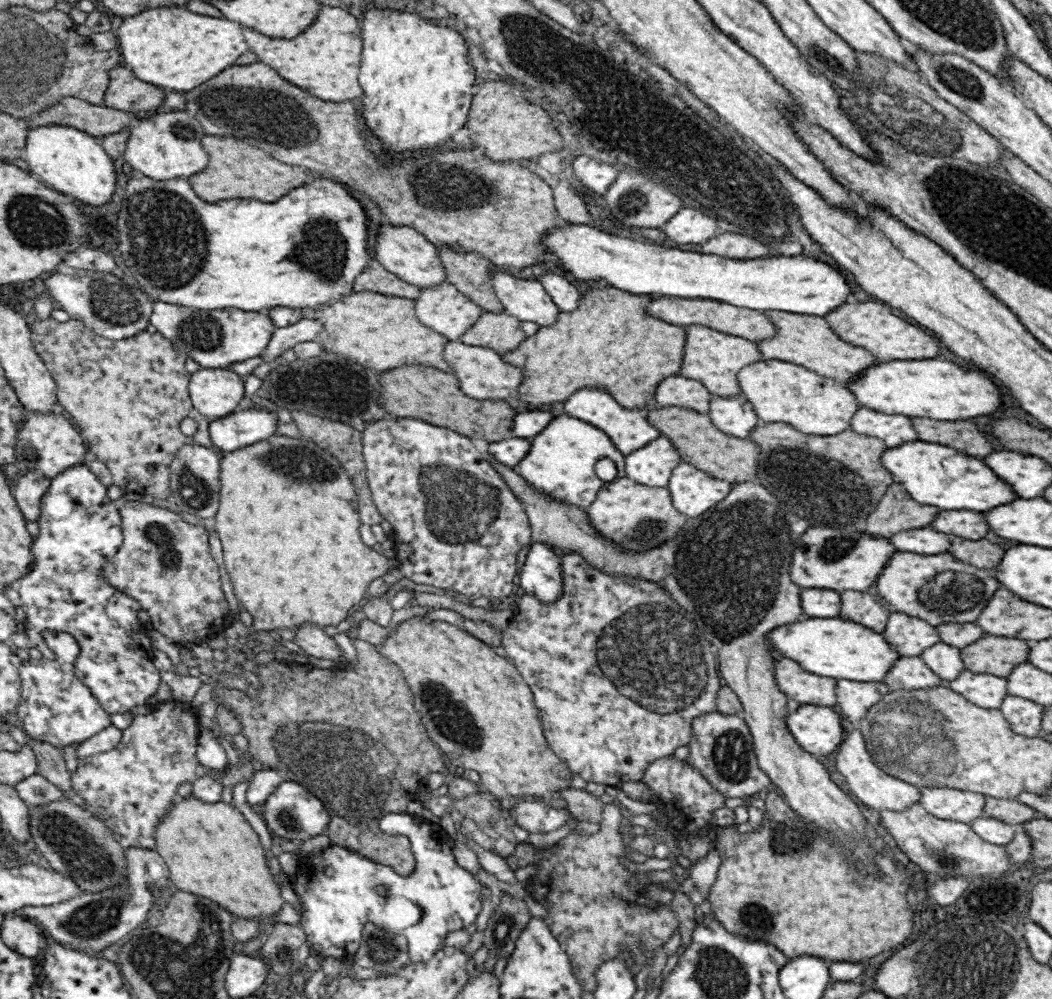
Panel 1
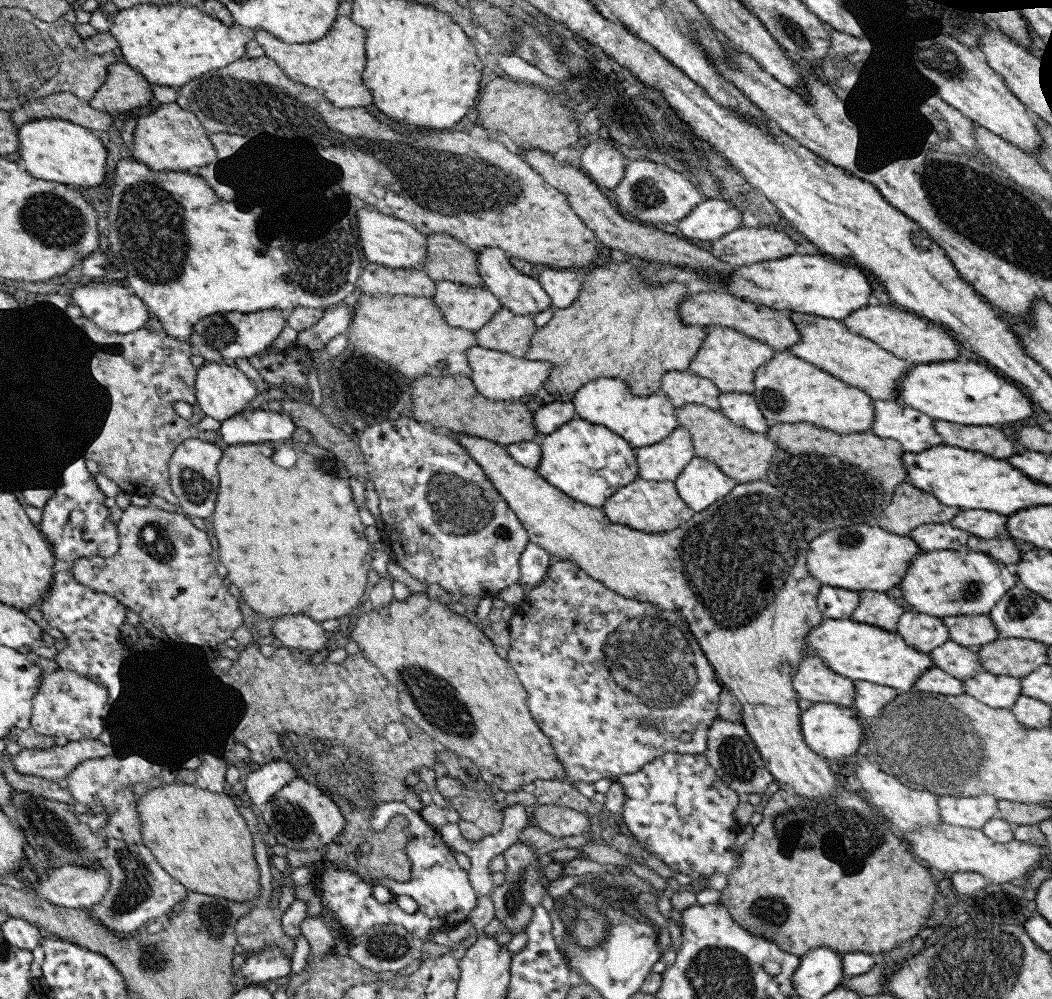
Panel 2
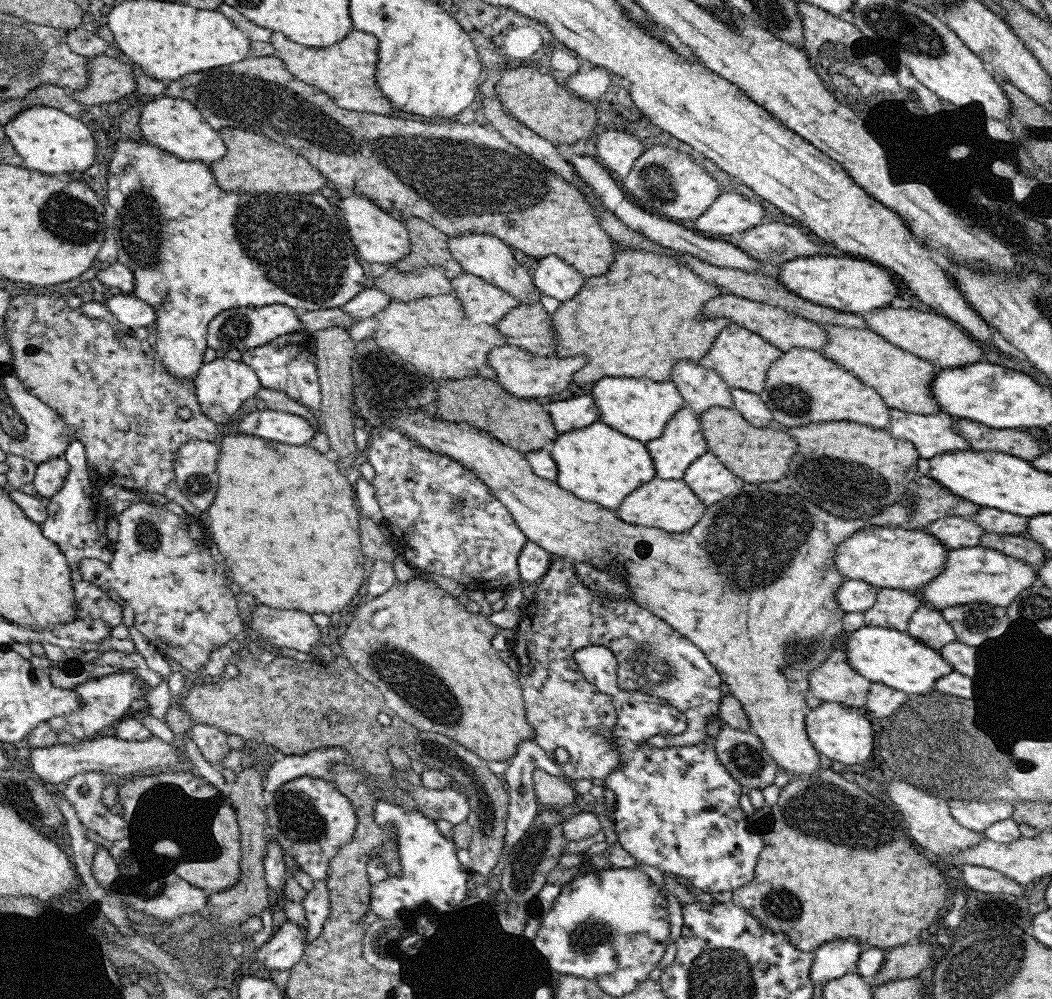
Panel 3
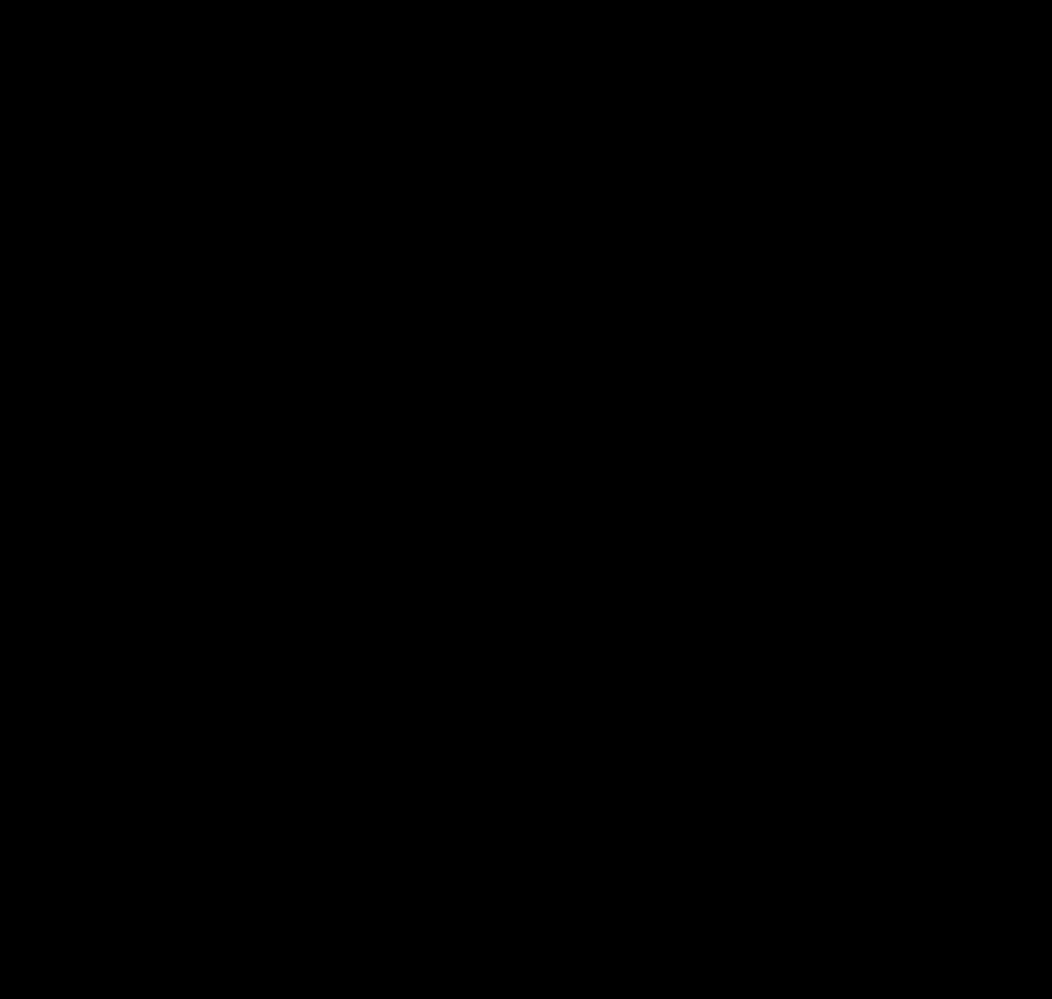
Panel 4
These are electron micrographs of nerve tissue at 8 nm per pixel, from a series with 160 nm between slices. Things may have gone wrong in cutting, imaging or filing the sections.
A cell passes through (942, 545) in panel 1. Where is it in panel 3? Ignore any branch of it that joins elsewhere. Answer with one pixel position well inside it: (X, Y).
(955, 532)

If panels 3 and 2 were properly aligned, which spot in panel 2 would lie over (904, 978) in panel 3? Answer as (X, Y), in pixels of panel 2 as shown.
(904, 978)

